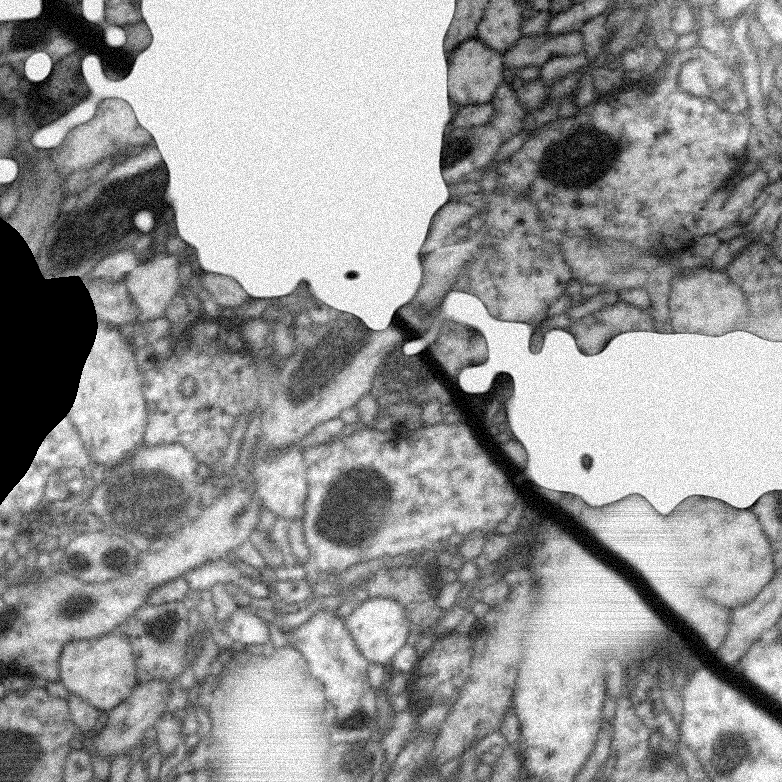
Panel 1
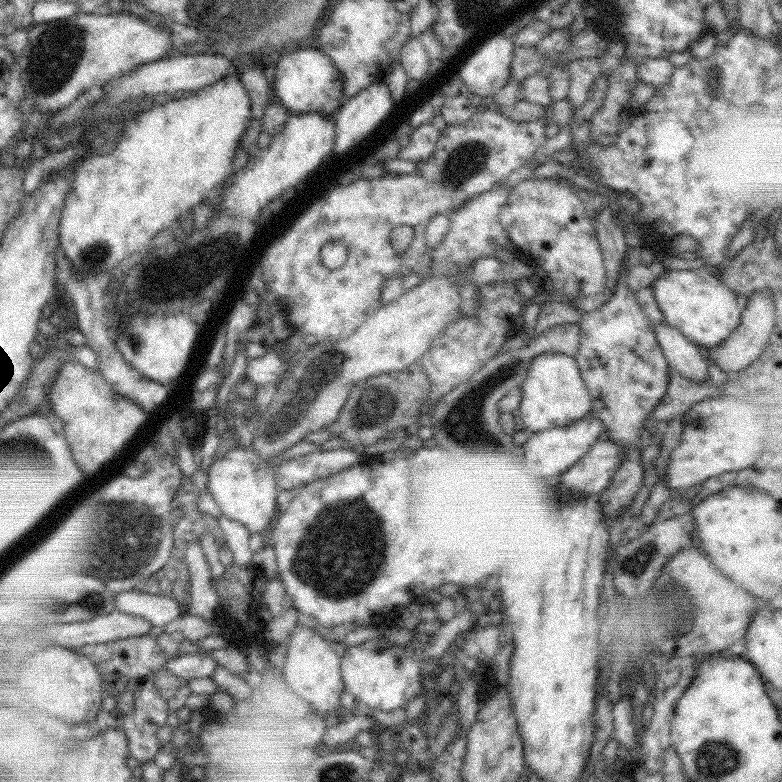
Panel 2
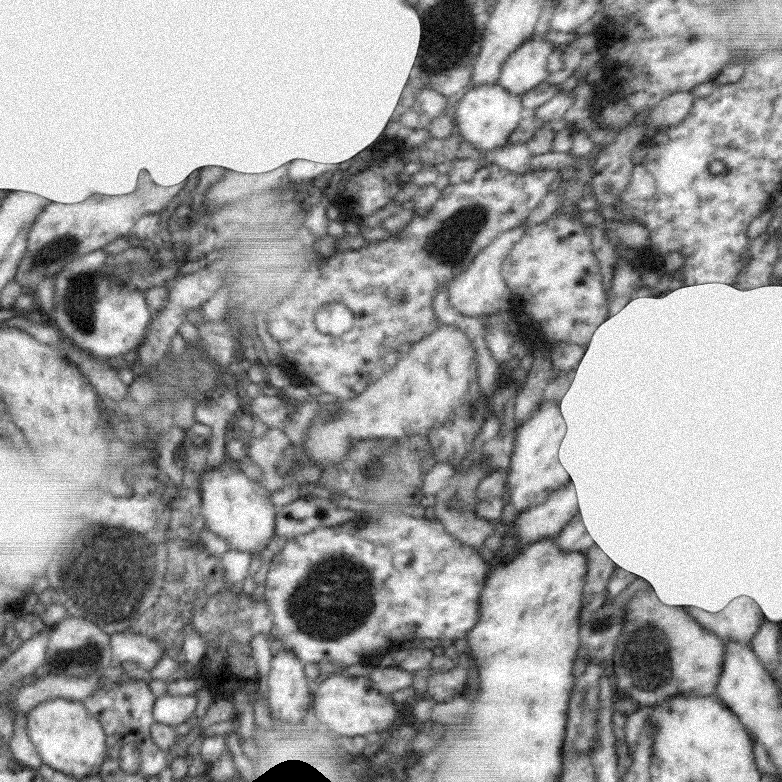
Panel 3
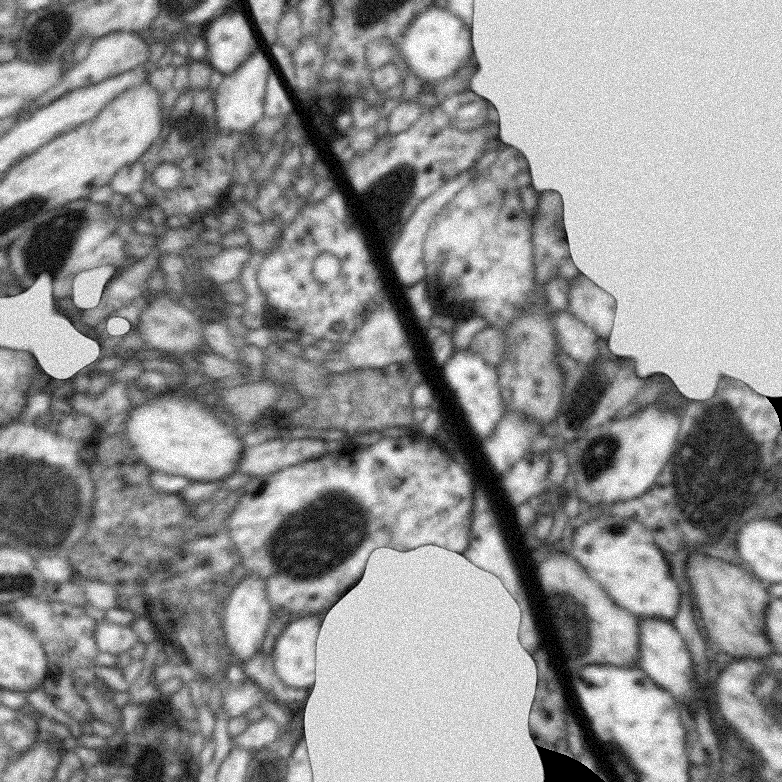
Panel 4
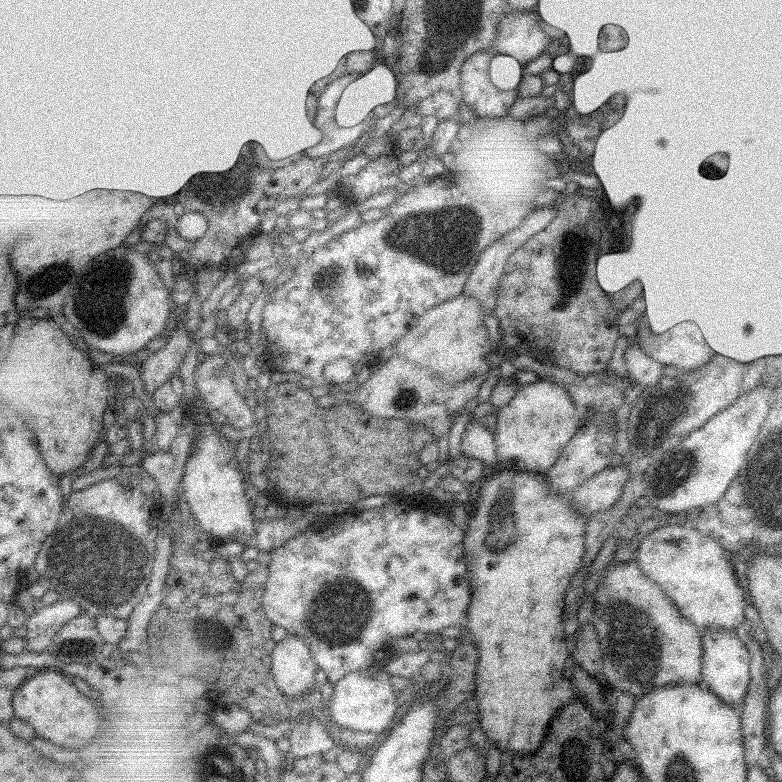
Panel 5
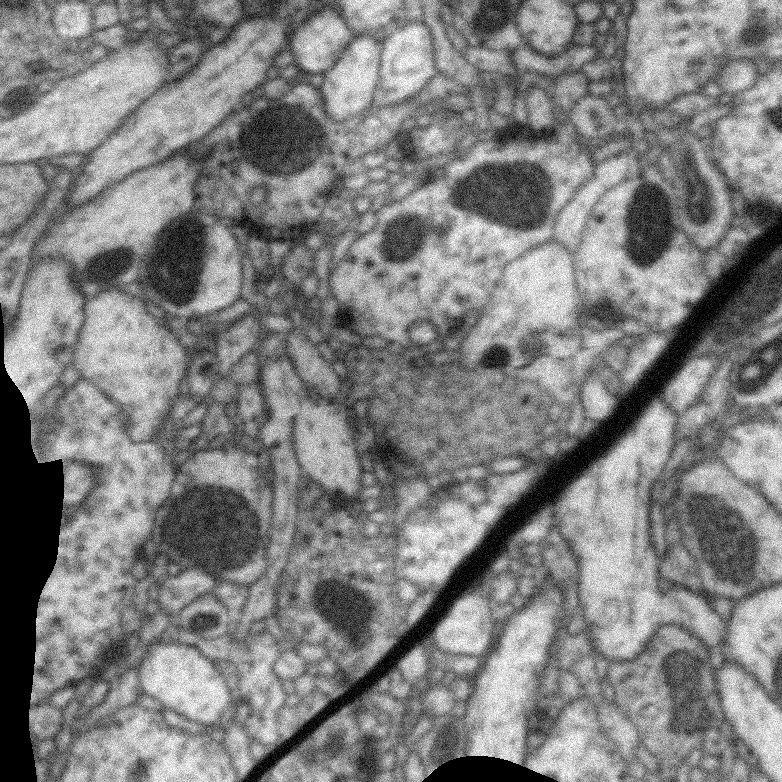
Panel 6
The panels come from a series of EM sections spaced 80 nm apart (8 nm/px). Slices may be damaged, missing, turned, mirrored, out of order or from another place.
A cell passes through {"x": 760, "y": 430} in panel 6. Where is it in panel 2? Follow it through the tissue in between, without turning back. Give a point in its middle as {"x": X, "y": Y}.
{"x": 742, "y": 529}

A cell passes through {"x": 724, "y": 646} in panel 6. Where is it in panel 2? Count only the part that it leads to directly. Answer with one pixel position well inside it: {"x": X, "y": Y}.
{"x": 729, "y": 739}

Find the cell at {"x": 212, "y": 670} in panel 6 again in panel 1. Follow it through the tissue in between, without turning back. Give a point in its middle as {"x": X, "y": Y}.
{"x": 101, "y": 671}

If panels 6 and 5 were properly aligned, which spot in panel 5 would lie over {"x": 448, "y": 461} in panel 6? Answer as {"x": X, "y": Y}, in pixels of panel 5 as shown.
{"x": 324, "y": 499}

